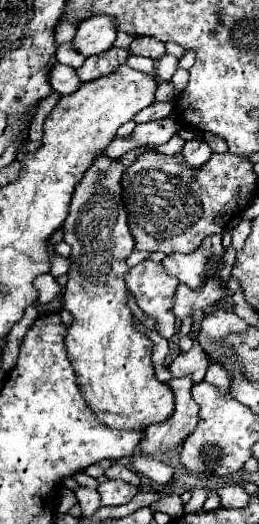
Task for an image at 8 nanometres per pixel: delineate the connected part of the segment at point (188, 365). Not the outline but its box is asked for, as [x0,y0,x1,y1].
[167,339,209,383]

